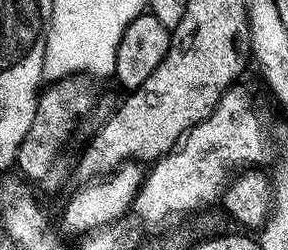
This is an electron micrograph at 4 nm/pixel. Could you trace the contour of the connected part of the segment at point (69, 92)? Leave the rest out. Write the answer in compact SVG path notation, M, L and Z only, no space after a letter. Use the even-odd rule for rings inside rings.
M68 79L48 84L39 94L39 102L33 115L33 123L19 148L17 169L31 181L55 189L63 177L63 152L75 133L75 124L95 105L92 82L87 79Z

